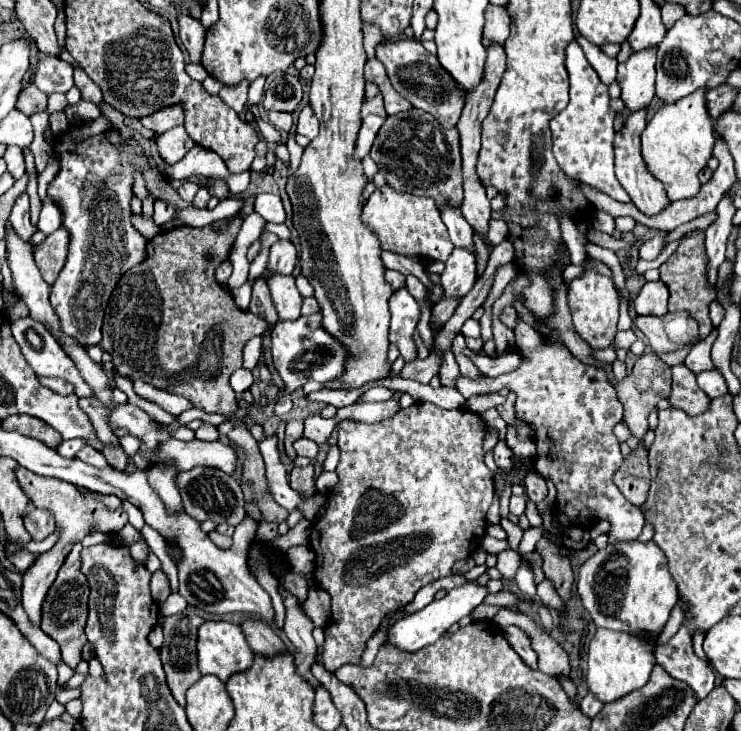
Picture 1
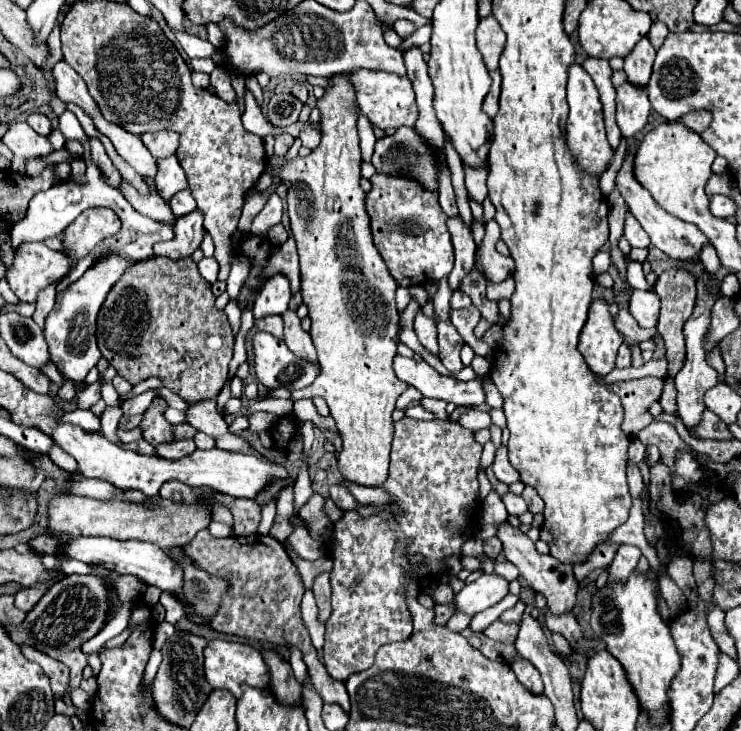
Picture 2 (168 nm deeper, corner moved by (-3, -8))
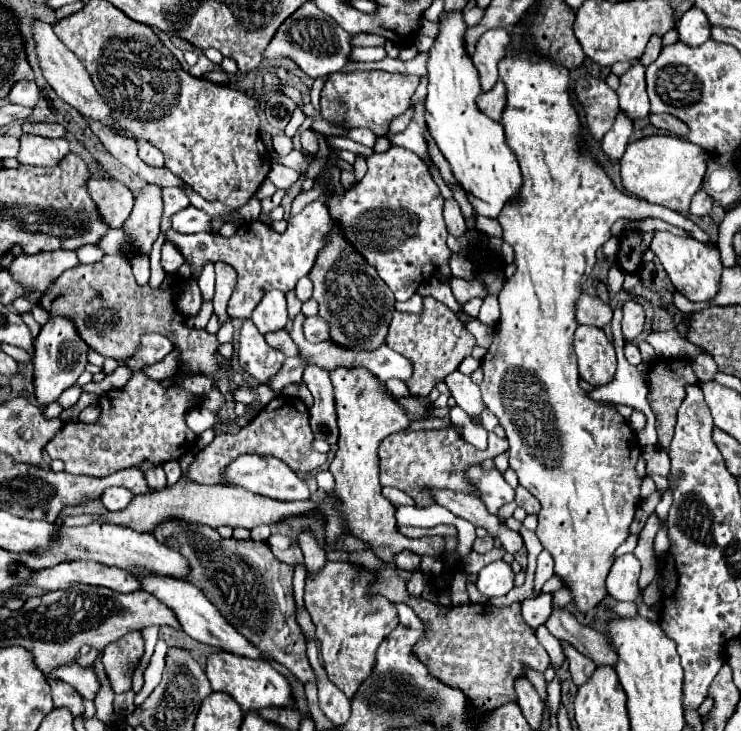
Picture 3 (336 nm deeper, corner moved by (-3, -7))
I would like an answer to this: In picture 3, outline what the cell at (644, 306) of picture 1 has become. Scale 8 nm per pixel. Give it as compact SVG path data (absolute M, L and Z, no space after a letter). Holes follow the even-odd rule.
M628 301L624 305L622 313L624 313L624 317L622 317L622 337L626 341L634 341L644 329L644 309L642 309L642 305Z

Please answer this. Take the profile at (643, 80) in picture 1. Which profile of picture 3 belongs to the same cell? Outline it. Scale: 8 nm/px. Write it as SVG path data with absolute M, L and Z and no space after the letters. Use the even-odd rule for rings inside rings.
M622 113L616 117L612 129L604 135L602 139L602 151L604 155L616 163L624 151L626 151L626 145L628 145L628 137L632 133L632 121L628 121L628 117L624 117Z

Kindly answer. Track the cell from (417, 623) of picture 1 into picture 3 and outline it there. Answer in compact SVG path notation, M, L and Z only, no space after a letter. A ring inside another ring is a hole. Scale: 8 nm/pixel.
M494 561L486 565L480 575L478 575L478 591L486 595L488 599L492 597L502 597L506 595L514 585L514 573L512 567L506 561Z

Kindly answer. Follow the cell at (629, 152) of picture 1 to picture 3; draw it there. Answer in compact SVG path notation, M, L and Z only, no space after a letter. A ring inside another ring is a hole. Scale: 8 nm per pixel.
M656 231L650 249L660 259L664 271L668 273L674 289L682 293L692 303L706 303L712 301L720 289L720 275L722 275L722 263L720 263L720 251L712 245L704 245L696 241L694 237L678 237L672 233Z

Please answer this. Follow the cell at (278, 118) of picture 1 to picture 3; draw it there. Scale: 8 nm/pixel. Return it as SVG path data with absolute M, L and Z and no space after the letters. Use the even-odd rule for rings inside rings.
M276 133L274 135L274 151L278 153L278 155L288 155L294 147L292 147L292 139L290 137L286 137L284 133Z

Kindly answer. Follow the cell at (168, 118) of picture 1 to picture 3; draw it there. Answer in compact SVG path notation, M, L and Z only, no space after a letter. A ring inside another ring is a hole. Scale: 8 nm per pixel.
M138 141L138 155L140 155L140 159L144 159L146 165L152 165L152 167L164 165L164 155L148 141Z

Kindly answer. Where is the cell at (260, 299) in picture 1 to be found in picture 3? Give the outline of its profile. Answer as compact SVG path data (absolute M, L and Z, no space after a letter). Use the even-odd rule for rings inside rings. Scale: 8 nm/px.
M286 329L276 331L276 333L268 333L268 335L266 335L266 343L268 343L272 349L282 351L286 357L296 357L296 355L298 355L298 347L294 345L294 341L292 341L292 337L288 335Z

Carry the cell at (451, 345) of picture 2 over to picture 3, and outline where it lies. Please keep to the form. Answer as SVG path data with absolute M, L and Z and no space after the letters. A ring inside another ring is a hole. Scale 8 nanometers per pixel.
M424 297L424 309L420 315L394 311L388 327L386 345L396 353L412 361L412 377L408 379L408 389L412 395L427 396L438 381L444 381L452 371L458 369L462 359L466 359L474 349L474 335L460 323L456 313L452 313L444 303L434 297Z

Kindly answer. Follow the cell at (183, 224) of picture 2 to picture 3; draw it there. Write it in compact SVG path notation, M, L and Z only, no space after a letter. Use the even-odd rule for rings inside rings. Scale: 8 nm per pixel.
M164 245L162 247L162 269L166 271L166 275L170 275L170 273L176 273L180 267L182 267L182 263L184 263L184 257L180 255L180 251L174 247L174 245Z

